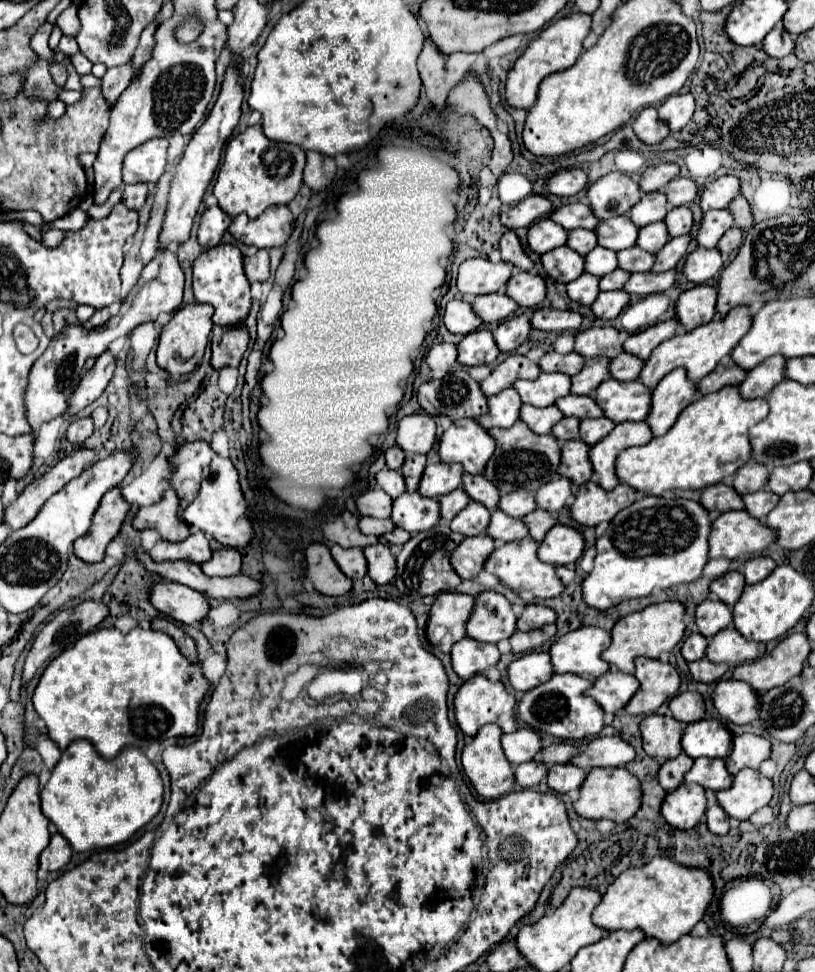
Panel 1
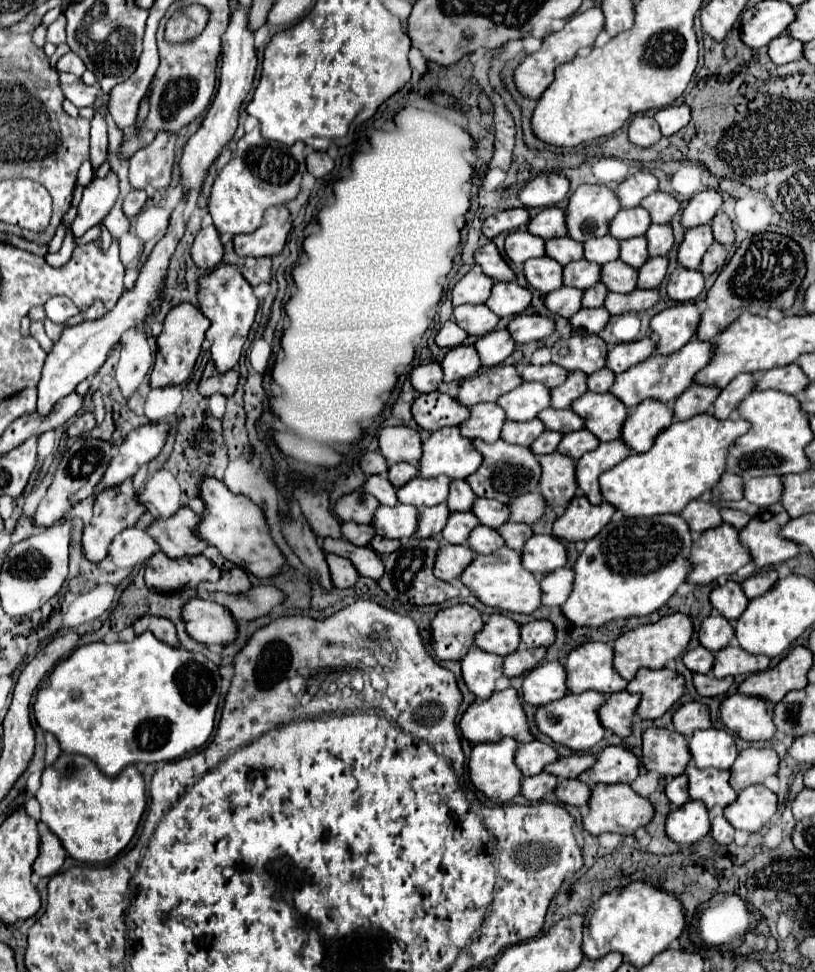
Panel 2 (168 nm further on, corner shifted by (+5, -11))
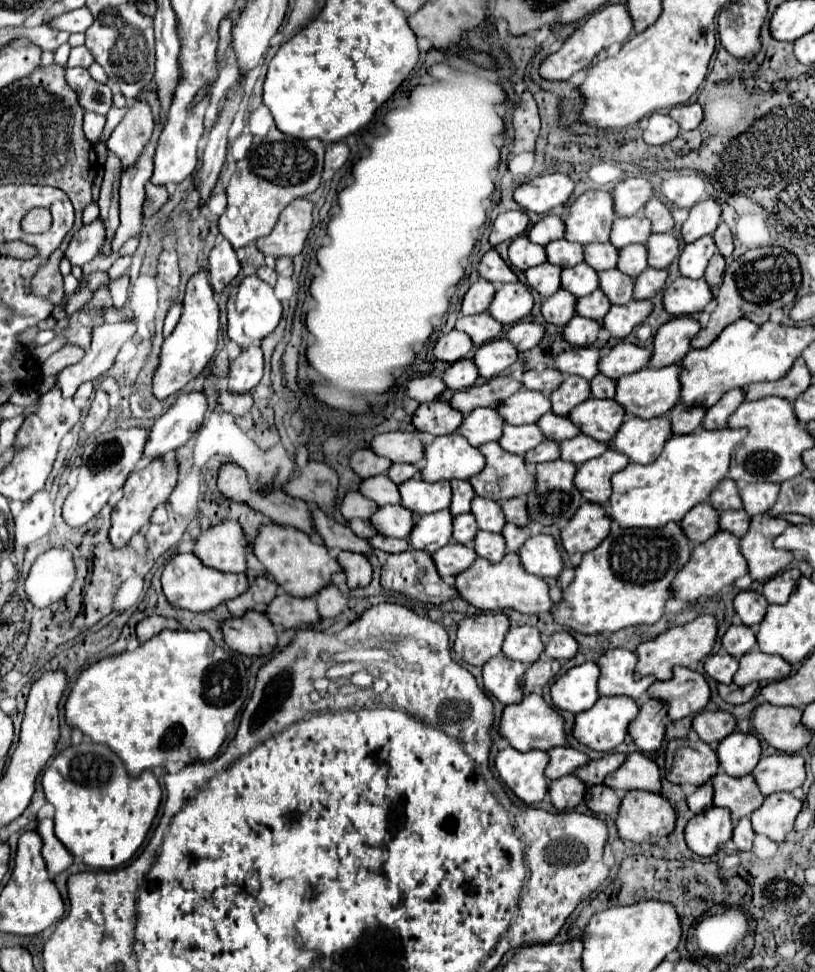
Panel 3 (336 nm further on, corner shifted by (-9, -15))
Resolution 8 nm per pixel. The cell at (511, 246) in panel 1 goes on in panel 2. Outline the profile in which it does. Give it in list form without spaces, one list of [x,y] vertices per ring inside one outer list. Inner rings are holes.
[[[492,241],[486,243],[480,251],[476,251],[474,259],[482,267],[482,273],[488,275],[492,281],[514,281],[516,279],[514,271],[500,257],[500,253]]]

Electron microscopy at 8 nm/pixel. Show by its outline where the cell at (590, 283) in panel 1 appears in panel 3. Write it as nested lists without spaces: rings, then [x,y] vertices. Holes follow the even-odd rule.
[[[560,289],[544,301],[542,315],[548,323],[562,327],[562,325],[568,323],[568,319],[572,319],[576,315],[576,301],[578,299],[574,295],[568,295],[568,291]]]

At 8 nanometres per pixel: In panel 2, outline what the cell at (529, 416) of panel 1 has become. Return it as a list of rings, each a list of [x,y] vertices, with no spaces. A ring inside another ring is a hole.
[[[532,419],[532,421],[526,421],[526,423],[506,421],[504,427],[502,427],[500,439],[504,439],[506,443],[528,447],[542,431],[544,431],[544,427],[542,427],[542,421],[538,421],[538,419]]]

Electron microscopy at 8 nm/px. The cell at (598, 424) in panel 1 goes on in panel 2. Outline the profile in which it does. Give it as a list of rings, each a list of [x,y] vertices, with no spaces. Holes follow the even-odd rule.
[[[580,429],[580,431],[574,431],[574,433],[566,433],[556,451],[562,453],[562,455],[568,455],[572,459],[580,459],[584,453],[594,451],[598,447],[598,443],[600,441],[594,435],[590,435],[590,431]]]

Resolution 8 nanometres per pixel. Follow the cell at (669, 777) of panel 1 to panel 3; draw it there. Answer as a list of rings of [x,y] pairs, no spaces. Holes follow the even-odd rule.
[[[710,783],[700,785],[686,801],[688,801],[688,807],[692,813],[702,813],[704,809],[708,809],[712,805],[712,785]]]

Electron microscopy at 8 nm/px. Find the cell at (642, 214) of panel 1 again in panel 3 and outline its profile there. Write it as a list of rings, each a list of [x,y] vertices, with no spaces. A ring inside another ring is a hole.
[[[642,215],[616,217],[614,225],[612,225],[610,241],[614,247],[620,249],[620,247],[626,247],[630,243],[646,243],[650,233],[652,233],[650,223]]]

